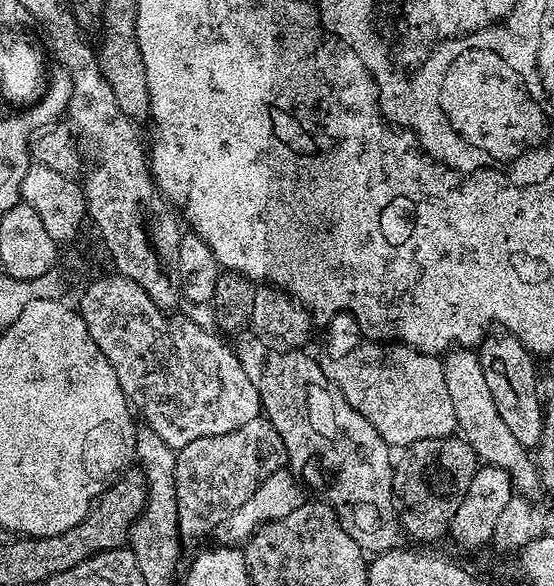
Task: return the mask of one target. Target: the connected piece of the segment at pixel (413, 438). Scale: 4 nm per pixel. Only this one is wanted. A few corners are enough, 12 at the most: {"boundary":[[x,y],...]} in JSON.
{"boundary":[[363,341],[322,366],[393,449],[456,434],[440,356]]}

